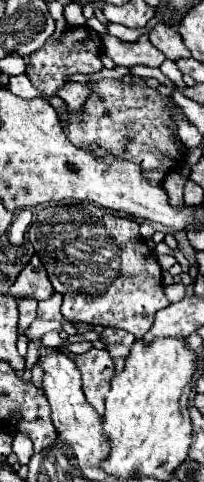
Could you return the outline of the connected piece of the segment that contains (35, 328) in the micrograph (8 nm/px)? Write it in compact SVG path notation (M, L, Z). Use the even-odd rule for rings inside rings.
M36 320L28 328L28 340L38 340L38 338L42 338L46 332L50 332L54 328L62 328L62 324L58 320L52 320L52 322L48 322L48 320Z

